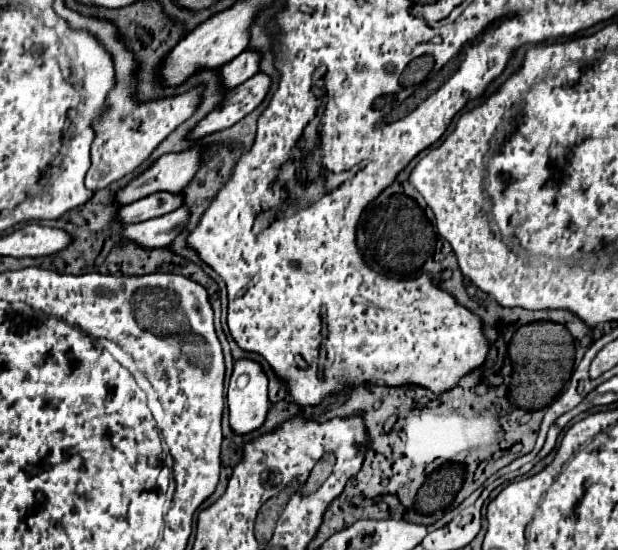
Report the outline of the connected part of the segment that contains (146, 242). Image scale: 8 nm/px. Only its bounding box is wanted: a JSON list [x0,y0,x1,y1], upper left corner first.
[121,208,189,250]

